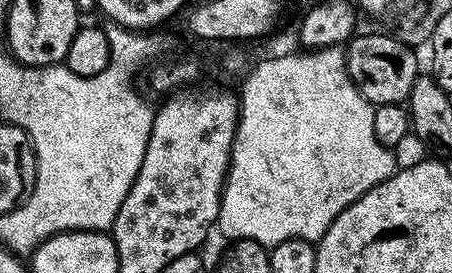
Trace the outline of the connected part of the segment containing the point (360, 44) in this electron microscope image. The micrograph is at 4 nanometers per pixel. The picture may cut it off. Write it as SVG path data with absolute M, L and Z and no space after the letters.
M359 33L345 45L347 72L353 85L357 85L357 93L361 93L361 97L365 97L365 101L375 107L394 103L406 104L414 82L421 74L419 59L415 53L416 48L407 46L402 38Z

